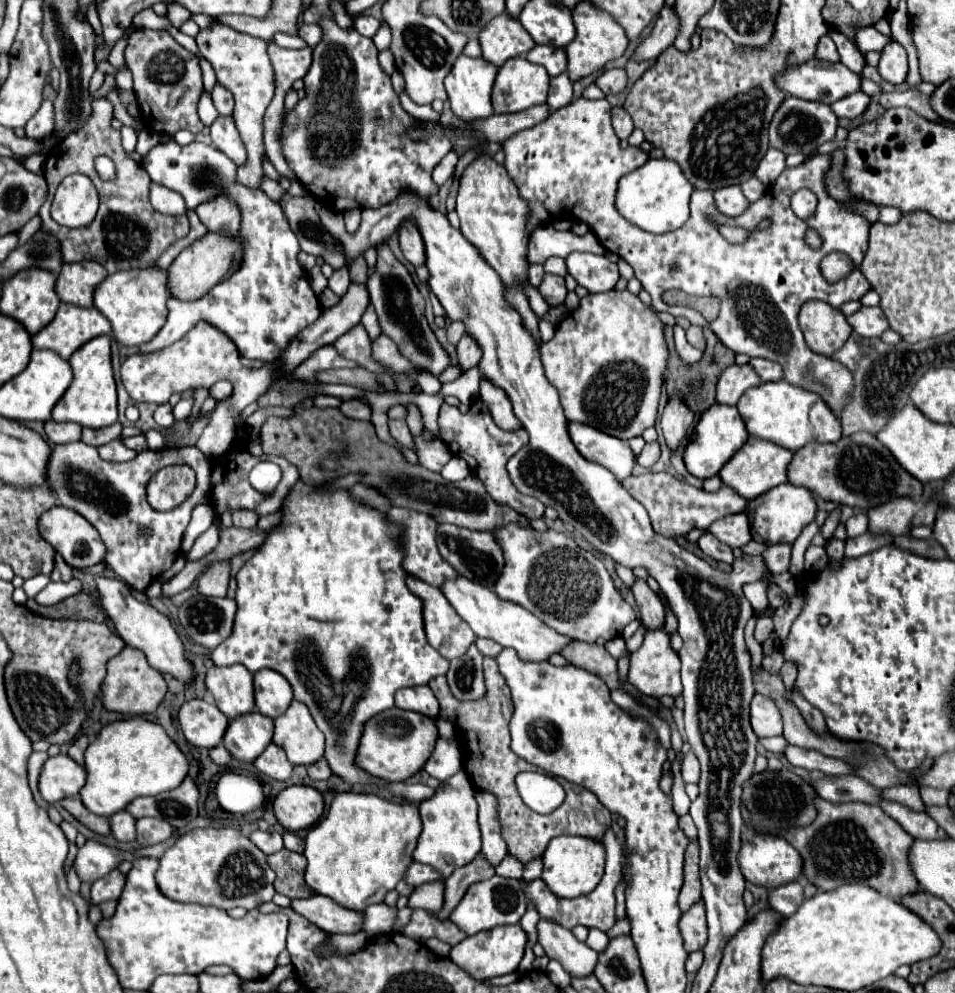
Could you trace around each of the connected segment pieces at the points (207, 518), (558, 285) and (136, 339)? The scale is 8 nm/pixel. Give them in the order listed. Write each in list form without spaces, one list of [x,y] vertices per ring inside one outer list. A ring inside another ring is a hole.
[[[204,503],[204,505],[198,505],[196,509],[194,509],[194,513],[192,513],[192,521],[190,521],[190,525],[188,525],[188,529],[186,529],[186,533],[184,533],[184,539],[182,539],[182,551],[184,553],[188,553],[190,551],[190,547],[194,545],[194,541],[196,541],[196,537],[198,535],[202,535],[210,525],[212,525],[212,515],[210,515],[212,511],[210,511],[210,507]]]
[[[544,275],[542,285],[538,287],[538,291],[542,293],[544,301],[546,301],[550,307],[562,305],[562,303],[564,303],[564,299],[566,299],[566,285],[564,285],[564,277],[558,277],[558,275]]]
[[[154,265],[148,267],[148,271],[118,271],[116,275],[108,275],[94,291],[94,307],[110,319],[116,341],[128,347],[140,347],[142,343],[148,343],[166,323],[168,297],[168,271]]]

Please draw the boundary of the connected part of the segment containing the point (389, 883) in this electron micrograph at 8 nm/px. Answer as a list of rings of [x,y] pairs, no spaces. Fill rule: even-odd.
[[[340,793],[322,823],[308,829],[304,847],[308,859],[306,885],[352,911],[382,903],[384,895],[396,887],[412,863],[420,833],[422,821],[416,805],[396,805],[368,793]]]

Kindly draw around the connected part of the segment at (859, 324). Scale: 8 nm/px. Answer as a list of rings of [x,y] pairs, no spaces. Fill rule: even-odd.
[[[862,307],[854,315],[848,317],[848,323],[860,337],[880,337],[882,331],[888,329],[888,321],[880,307]]]

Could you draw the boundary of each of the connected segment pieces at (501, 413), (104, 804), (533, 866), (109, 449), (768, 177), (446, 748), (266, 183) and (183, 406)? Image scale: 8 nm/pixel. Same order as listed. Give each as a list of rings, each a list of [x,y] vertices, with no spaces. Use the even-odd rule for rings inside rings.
[[[482,379],[480,397],[486,403],[486,407],[490,409],[490,415],[492,415],[494,423],[500,429],[504,429],[504,431],[518,431],[518,429],[522,429],[522,423],[512,413],[512,405],[510,405],[510,401],[508,401],[508,397],[504,395],[502,389],[490,385],[486,379]]]
[[[130,717],[102,727],[86,749],[86,771],[88,779],[80,791],[82,803],[92,813],[110,817],[126,809],[136,797],[176,789],[188,773],[188,759],[162,725],[144,717]]]
[[[540,859],[524,865],[524,883],[540,879],[540,875],[542,875],[542,861]]]
[[[114,439],[112,443],[106,443],[98,449],[100,457],[106,459],[106,461],[128,461],[128,459],[134,459],[136,457],[136,451],[128,449],[122,439]]]
[[[768,149],[768,153],[764,155],[764,159],[758,163],[758,169],[754,171],[754,175],[766,185],[770,187],[778,175],[784,171],[784,159],[786,155],[782,151],[776,151],[776,149]]]
[[[438,737],[436,741],[436,749],[430,755],[430,759],[426,761],[424,769],[436,777],[438,781],[446,781],[448,777],[456,775],[462,769],[462,755],[460,755],[460,747],[456,741],[444,741],[442,737]]]
[[[264,177],[264,181],[262,181],[262,191],[264,191],[272,201],[276,201],[276,203],[280,203],[280,195],[284,195],[284,189],[280,187],[280,183],[276,183],[276,181],[272,181],[272,179],[266,179],[266,177]]]
[[[188,397],[188,399],[182,399],[182,401],[178,401],[178,405],[174,407],[174,421],[176,423],[180,423],[180,421],[186,421],[188,419],[188,415],[190,415],[190,409],[192,409],[192,401],[194,401],[194,397]]]

